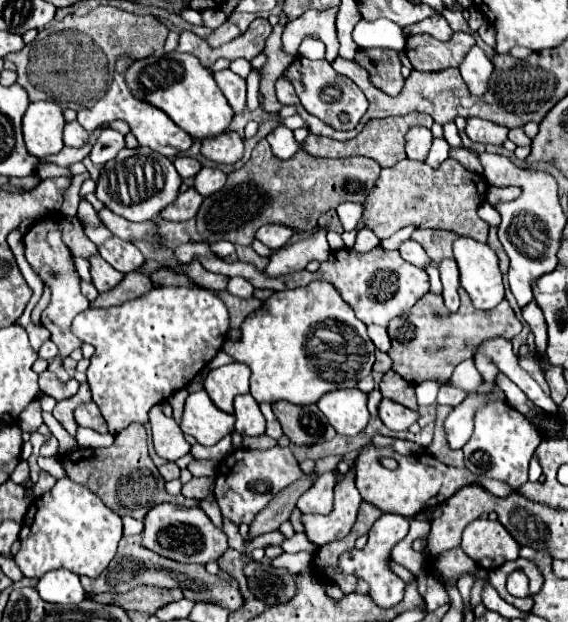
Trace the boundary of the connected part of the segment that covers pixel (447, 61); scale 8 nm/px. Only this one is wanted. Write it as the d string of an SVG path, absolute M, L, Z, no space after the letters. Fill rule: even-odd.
M455 31L449 41L439 41L431 35L409 35L405 43L405 55L417 71L443 71L447 67L459 67L467 51L475 45L471 33Z

